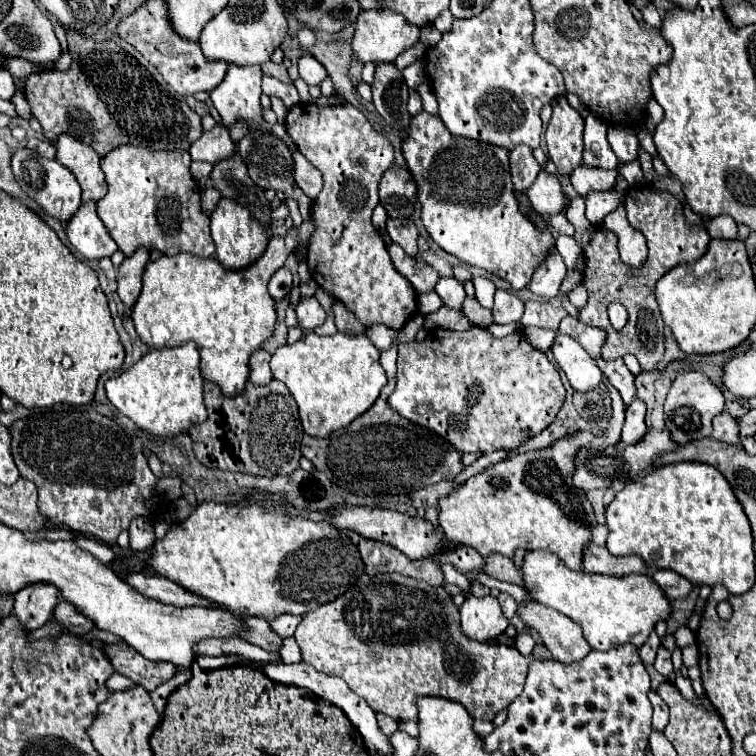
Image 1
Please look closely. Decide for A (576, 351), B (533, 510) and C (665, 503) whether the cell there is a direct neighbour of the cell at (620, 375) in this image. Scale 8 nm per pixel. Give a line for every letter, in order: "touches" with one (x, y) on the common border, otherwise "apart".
A: touches (599, 368)
B: touches (616, 390)
C: apart

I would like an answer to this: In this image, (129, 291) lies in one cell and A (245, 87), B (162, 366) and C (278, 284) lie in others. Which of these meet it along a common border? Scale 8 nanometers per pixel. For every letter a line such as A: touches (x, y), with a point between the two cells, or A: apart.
A: apart
B: apart
C: apart

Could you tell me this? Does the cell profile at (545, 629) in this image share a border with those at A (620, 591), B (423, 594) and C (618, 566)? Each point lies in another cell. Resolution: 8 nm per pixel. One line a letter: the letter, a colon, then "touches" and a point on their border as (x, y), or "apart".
A: touches (568, 618)
B: touches (549, 650)
C: apart

